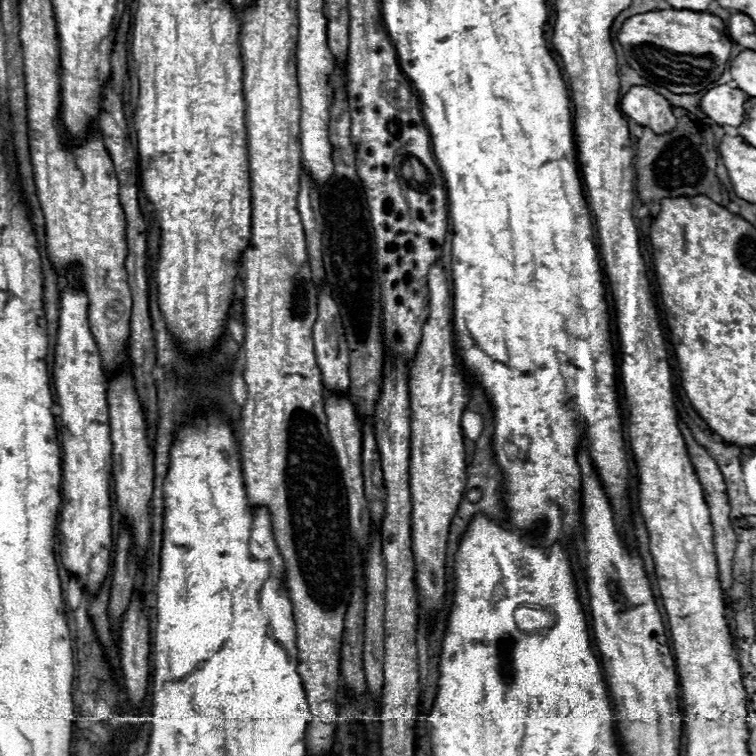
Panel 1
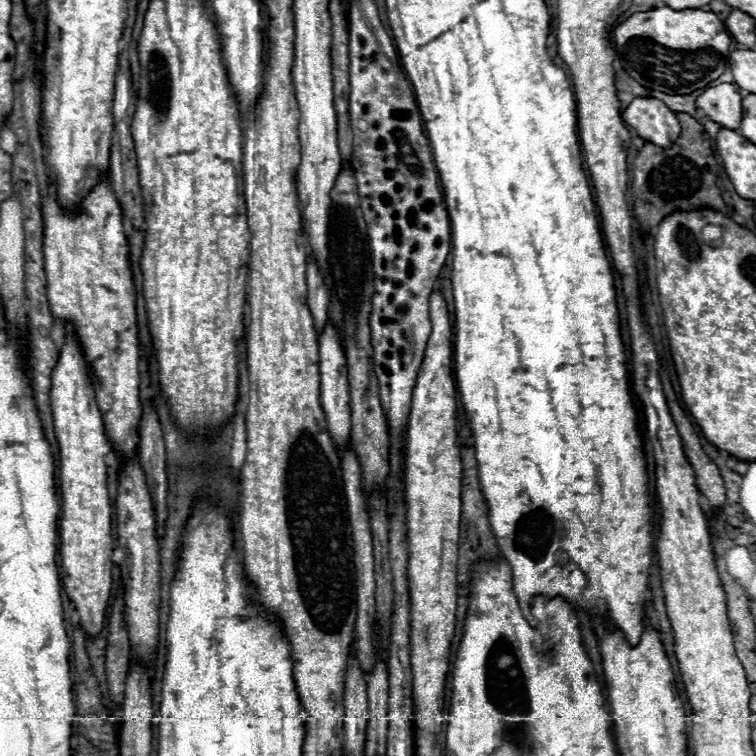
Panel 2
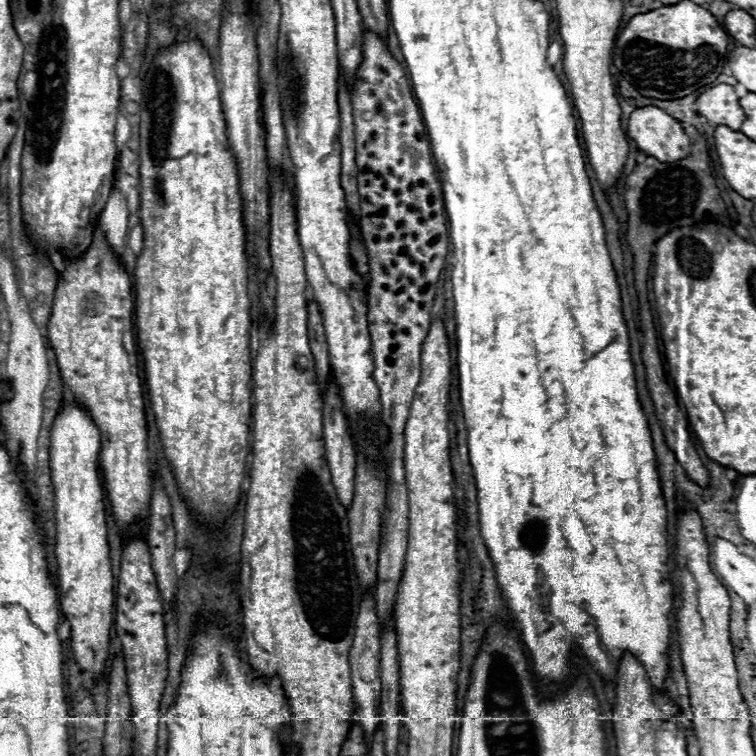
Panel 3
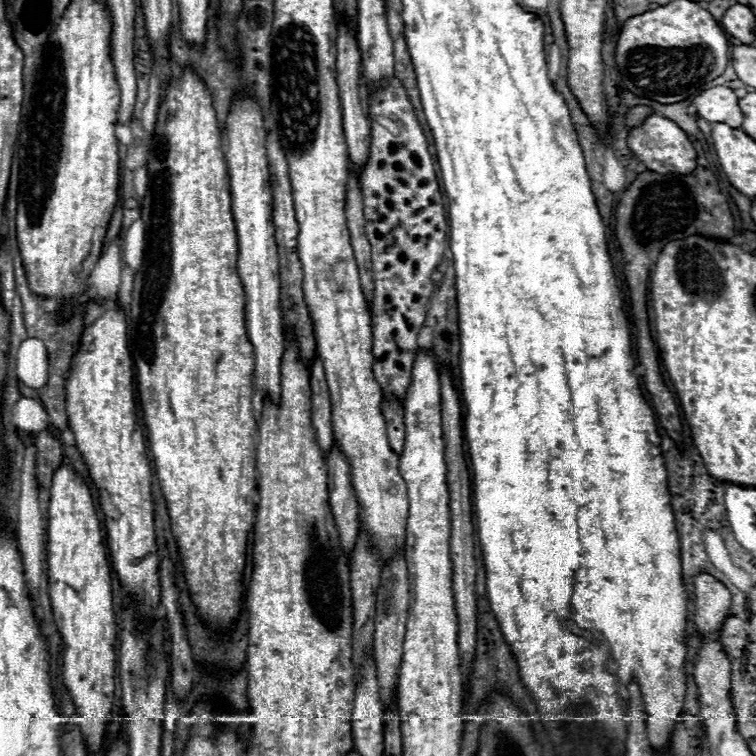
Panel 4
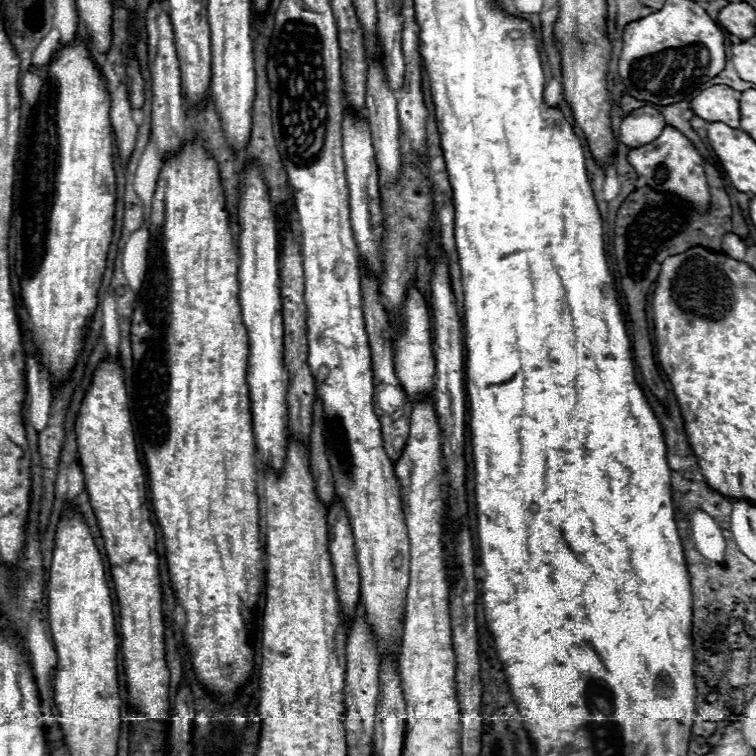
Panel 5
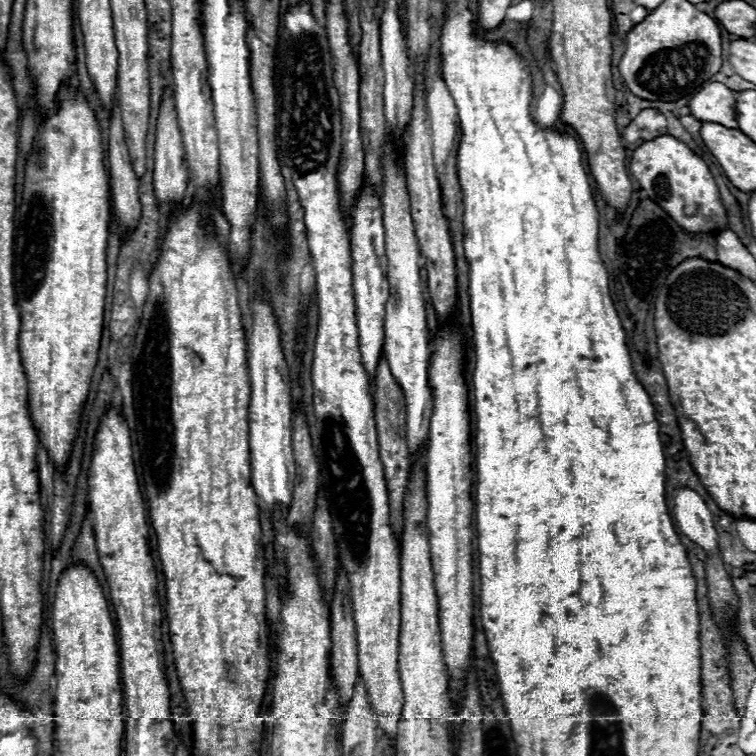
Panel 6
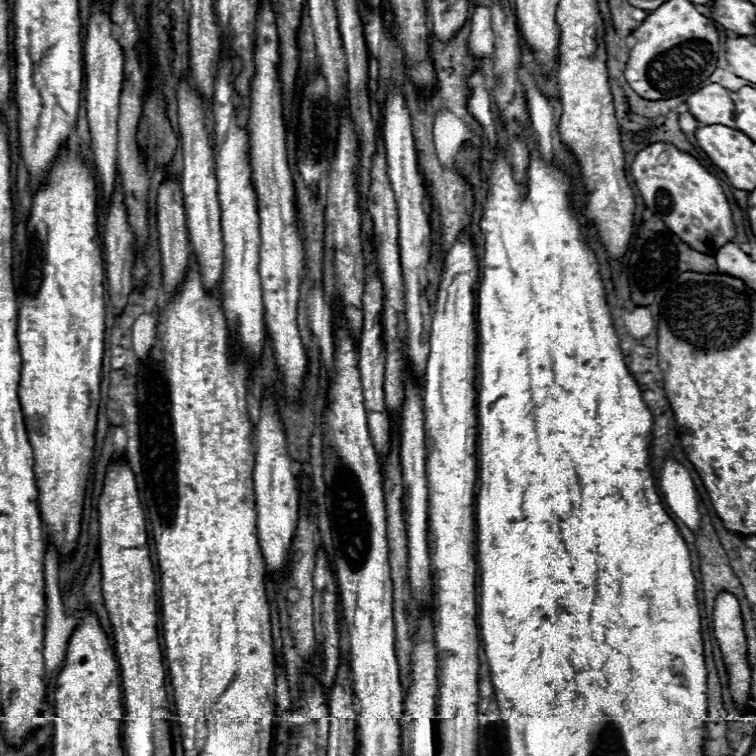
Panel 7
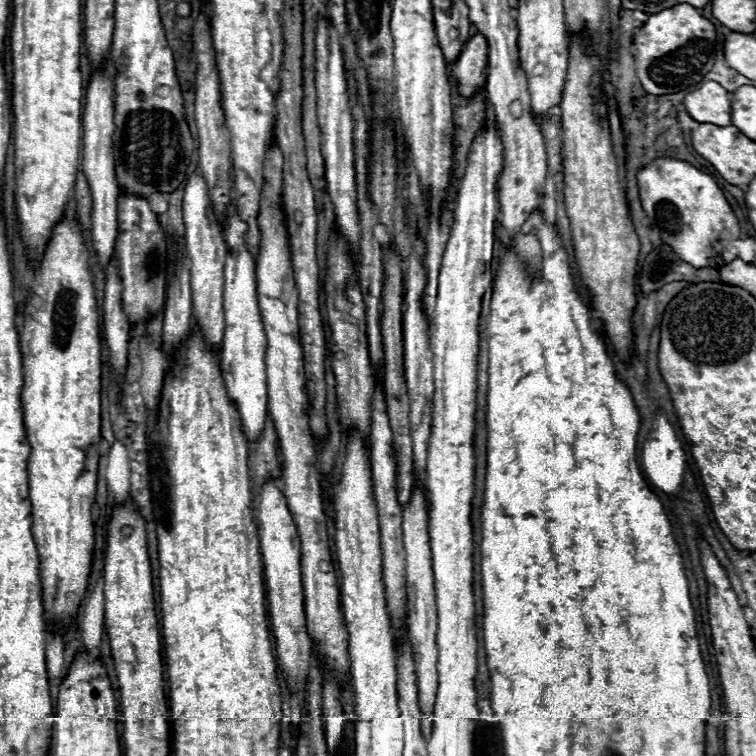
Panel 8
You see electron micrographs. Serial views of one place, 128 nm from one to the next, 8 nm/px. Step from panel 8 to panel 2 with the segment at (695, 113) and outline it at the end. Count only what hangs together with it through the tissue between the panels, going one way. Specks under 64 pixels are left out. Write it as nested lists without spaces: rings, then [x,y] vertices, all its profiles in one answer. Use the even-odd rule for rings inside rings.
[[[722,82],[718,86],[708,88],[702,96],[698,96],[696,106],[720,126],[730,126],[730,130],[738,130],[742,122],[742,94],[734,84]]]

